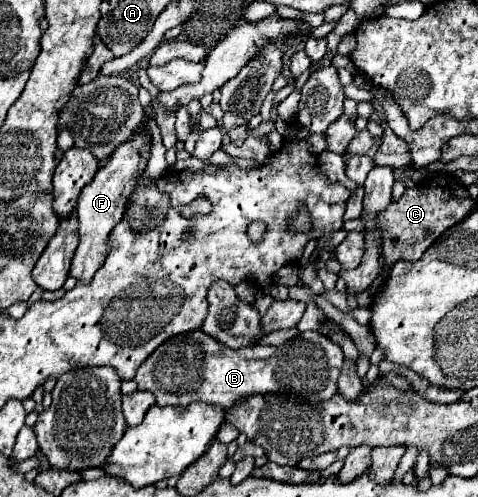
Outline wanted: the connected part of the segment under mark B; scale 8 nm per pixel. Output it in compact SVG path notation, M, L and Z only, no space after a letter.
M190 331L172 337L170 341L164 341L158 349L154 349L154 353L140 365L134 379L138 381L138 389L146 389L154 393L158 405L186 407L192 401L202 401L202 403L220 405L224 411L230 411L238 401L252 395L266 395L266 393L294 393L304 397L306 401L326 401L334 393L338 393L336 381L342 365L344 365L342 349L316 331L304 331L280 347L256 345L256 347L242 347L242 349L230 349L202 331Z

